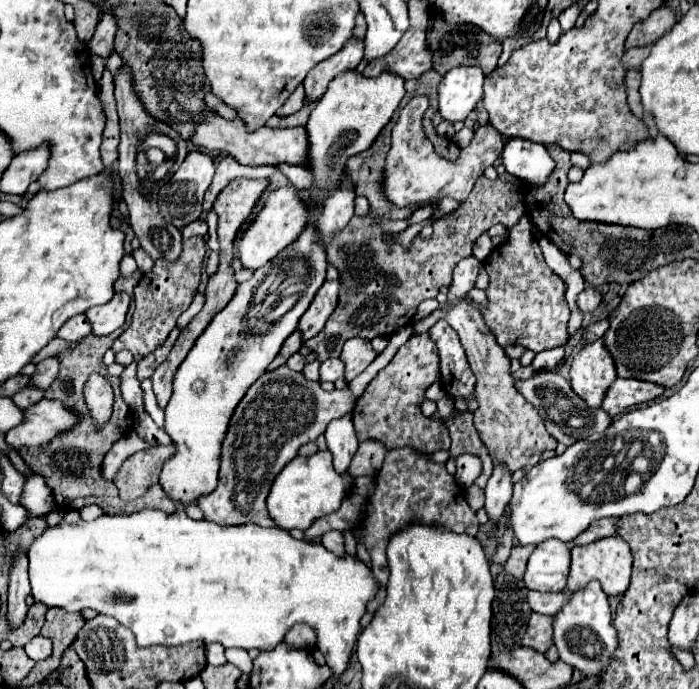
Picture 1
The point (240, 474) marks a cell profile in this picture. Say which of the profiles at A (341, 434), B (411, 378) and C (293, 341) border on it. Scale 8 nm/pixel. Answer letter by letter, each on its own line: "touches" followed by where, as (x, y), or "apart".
A: touches (335, 419)
B: touches (354, 405)
C: touches (277, 367)

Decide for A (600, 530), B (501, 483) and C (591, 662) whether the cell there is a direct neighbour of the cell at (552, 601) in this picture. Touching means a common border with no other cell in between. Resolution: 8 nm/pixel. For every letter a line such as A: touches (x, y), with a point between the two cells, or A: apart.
A: apart
B: apart
C: touches (563, 605)

